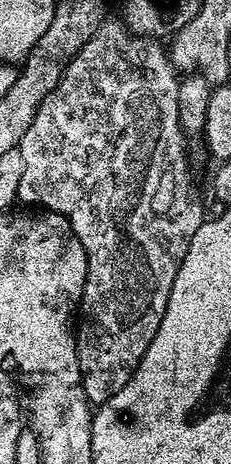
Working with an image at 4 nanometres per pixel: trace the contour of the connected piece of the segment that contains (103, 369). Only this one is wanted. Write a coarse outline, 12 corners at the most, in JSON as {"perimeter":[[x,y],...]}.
{"perimeter":[[104,21],[18,143],[98,405],[205,222],[162,42]]}

